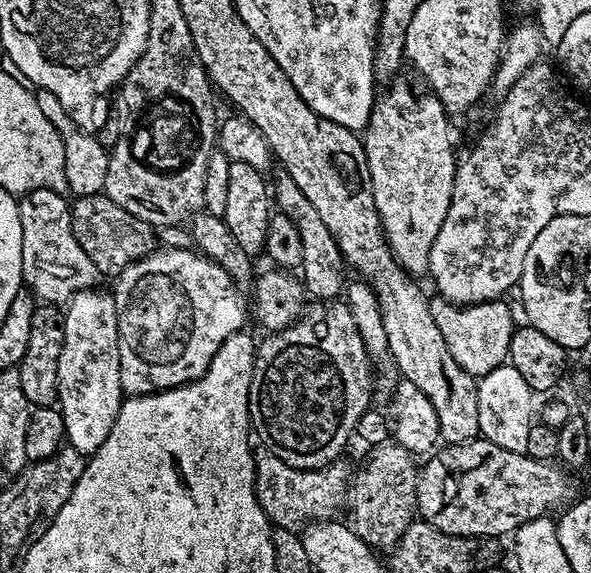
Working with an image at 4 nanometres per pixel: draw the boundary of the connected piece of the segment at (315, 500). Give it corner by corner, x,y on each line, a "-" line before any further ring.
263,446
255,449
256,457
256,497
277,529
290,533
303,529
313,522
332,522
337,519
340,507
345,507
350,496
350,468
343,459
335,460
326,468
305,470
291,468
270,450

